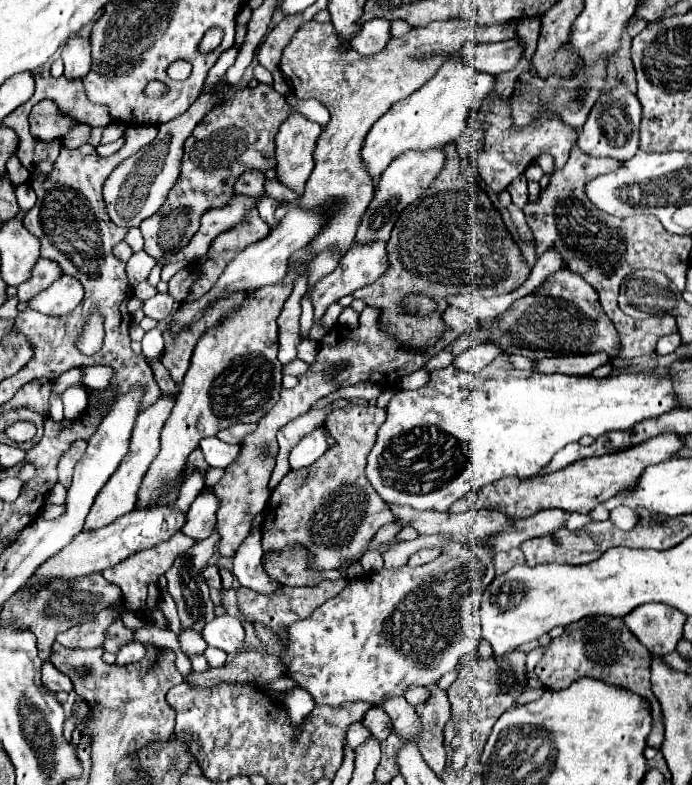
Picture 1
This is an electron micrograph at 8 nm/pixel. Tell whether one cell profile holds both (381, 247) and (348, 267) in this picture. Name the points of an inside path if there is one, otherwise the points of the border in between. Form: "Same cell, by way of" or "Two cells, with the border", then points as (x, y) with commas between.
Same cell, by way of (364, 256)

